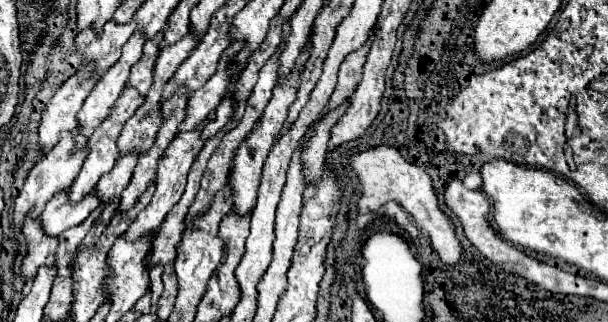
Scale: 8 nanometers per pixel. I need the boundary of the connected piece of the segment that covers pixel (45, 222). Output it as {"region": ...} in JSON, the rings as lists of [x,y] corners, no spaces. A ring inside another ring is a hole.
{"region":[[[59,192],[53,200],[45,204],[43,214],[39,216],[41,228],[49,236],[57,236],[67,228],[79,226],[99,206],[99,200],[93,194],[85,196],[79,204],[69,204],[65,196],[67,192]]]}

